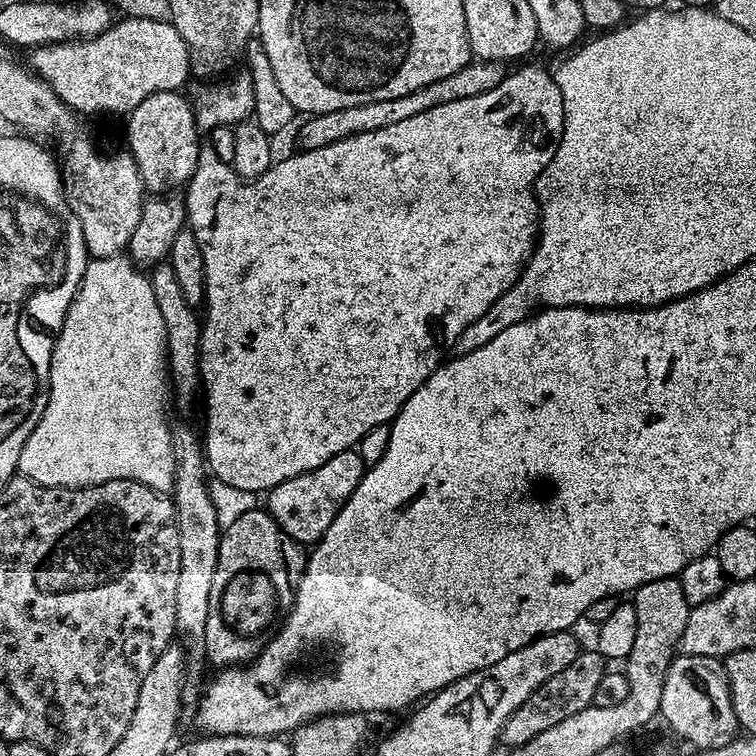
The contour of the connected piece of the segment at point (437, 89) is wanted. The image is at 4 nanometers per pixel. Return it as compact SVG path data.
M473 59L458 74L450 74L438 82L430 82L430 86L422 86L422 90L414 90L414 94L402 94L402 98L386 98L386 102L366 102L362 106L346 106L346 110L330 110L309 115L308 120L300 128L300 148L303 151L318 150L322 146L330 146L342 138L350 138L354 134L366 134L370 130L382 130L382 126L394 126L394 122L403 122L405 118L414 118L414 114L422 114L422 110L430 110L434 106L442 106L446 102L454 102L458 98L474 98L486 90L494 90L503 82L506 68L498 60Z

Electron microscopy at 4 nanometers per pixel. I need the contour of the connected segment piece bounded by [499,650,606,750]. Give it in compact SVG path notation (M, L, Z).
M584 650L566 670L554 674L554 678L549 678L547 682L542 682L510 718L506 718L506 726L502 726L499 743L506 746L505 749L520 748L526 742L538 738L538 734L550 730L550 726L558 726L558 722L563 722L565 718L570 718L573 714L578 714L582 710L591 708L594 693L602 682L606 671L606 661L599 652L595 650Z

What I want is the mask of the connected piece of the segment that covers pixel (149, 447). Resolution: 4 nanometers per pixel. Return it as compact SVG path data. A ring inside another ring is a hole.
M124 254L107 256L101 260L89 259L80 288L70 302L60 332L56 335L48 379L48 405L38 426L34 426L30 438L26 438L22 446L22 454L18 458L19 475L47 488L91 488L94 484L111 480L133 480L142 486L150 486L156 492L171 493L176 487L176 458L172 445L173 425L168 424L168 416L164 413L164 395L167 397L169 392L170 388L166 383L166 326L162 320L162 310L158 308L158 301L154 298L151 279Z

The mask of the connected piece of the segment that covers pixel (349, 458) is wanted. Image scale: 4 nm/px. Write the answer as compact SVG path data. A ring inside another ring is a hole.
M359 451L343 452L330 462L318 466L318 470L298 474L298 478L290 478L278 486L274 486L266 496L266 511L278 522L280 529L297 545L315 546L330 530L334 518L342 510L342 506L354 494L358 482L364 477L366 465Z

